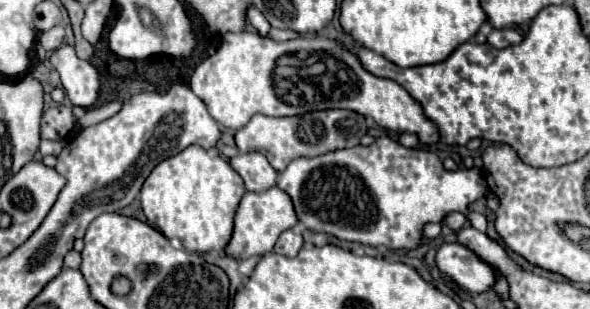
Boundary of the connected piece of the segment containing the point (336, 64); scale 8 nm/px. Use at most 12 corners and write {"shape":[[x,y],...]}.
{"shape":[[227,32],[189,88],[217,122],[343,108],[433,144],[397,82],[315,34]]}

